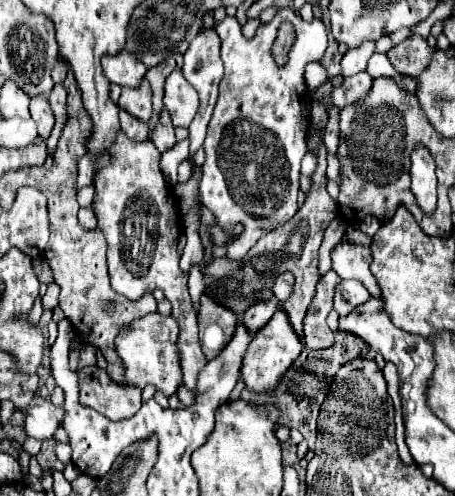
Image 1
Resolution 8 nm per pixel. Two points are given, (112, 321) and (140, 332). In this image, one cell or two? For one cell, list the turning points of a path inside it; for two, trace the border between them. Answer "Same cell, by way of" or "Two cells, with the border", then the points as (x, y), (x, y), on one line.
Two cells, with the border (127, 385), (123, 360), (118, 356), (115, 349), (116, 336), (119, 334), (119, 331), (123, 330), (123, 327), (130, 326), (134, 320), (157, 311)

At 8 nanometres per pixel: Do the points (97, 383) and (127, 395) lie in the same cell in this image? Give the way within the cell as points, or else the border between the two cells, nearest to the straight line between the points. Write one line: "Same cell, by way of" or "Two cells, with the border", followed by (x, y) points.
Same cell, by way of (103, 397)

